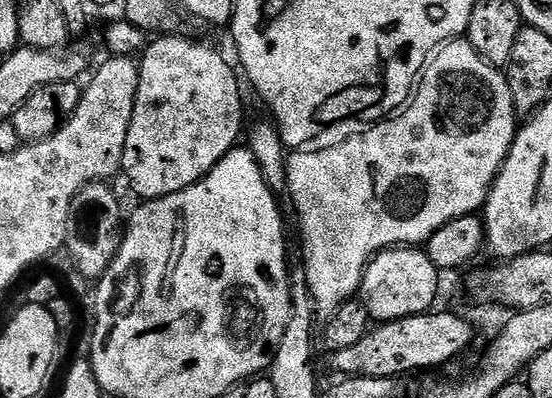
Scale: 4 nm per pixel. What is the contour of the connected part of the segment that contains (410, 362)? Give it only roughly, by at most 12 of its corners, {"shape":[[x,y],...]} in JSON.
{"shape":[[457,314],[380,323],[332,351],[341,376],[401,378],[457,358],[473,326]]}

